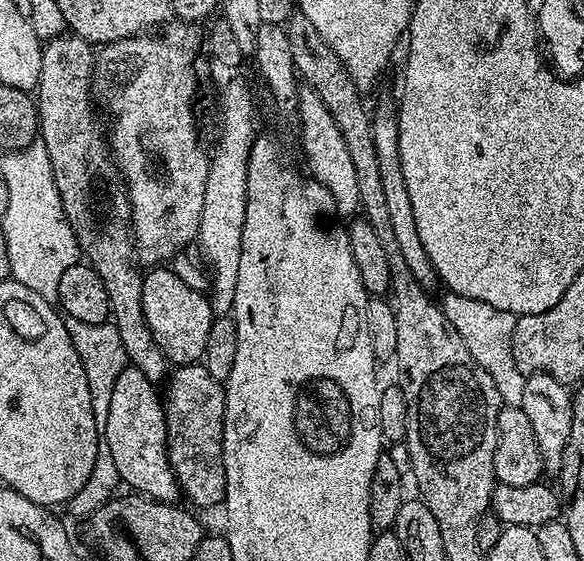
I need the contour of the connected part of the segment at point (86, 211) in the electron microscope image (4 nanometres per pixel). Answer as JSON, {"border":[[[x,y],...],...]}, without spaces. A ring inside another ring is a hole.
{"border":[[[62,35],[44,42],[41,74],[35,90],[39,140],[50,156],[63,211],[74,229],[78,247],[109,292],[111,321],[117,325],[123,339],[128,364],[143,371],[149,381],[157,383],[161,376],[161,380],[166,376],[167,362],[143,319],[143,273],[135,260],[129,195],[103,136],[103,129],[93,118],[91,82],[94,56],[94,46],[76,35]]]}

